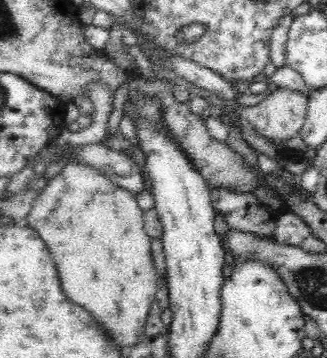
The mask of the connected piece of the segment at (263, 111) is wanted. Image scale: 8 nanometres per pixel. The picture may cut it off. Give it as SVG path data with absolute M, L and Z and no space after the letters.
M278 88L276 91L270 92L267 97L242 103L238 113L242 118L248 119L248 122L258 130L258 134L266 136L270 140L283 140L299 135L300 128L306 119L308 101L309 97L304 92L300 94L300 92L292 92L292 90Z

